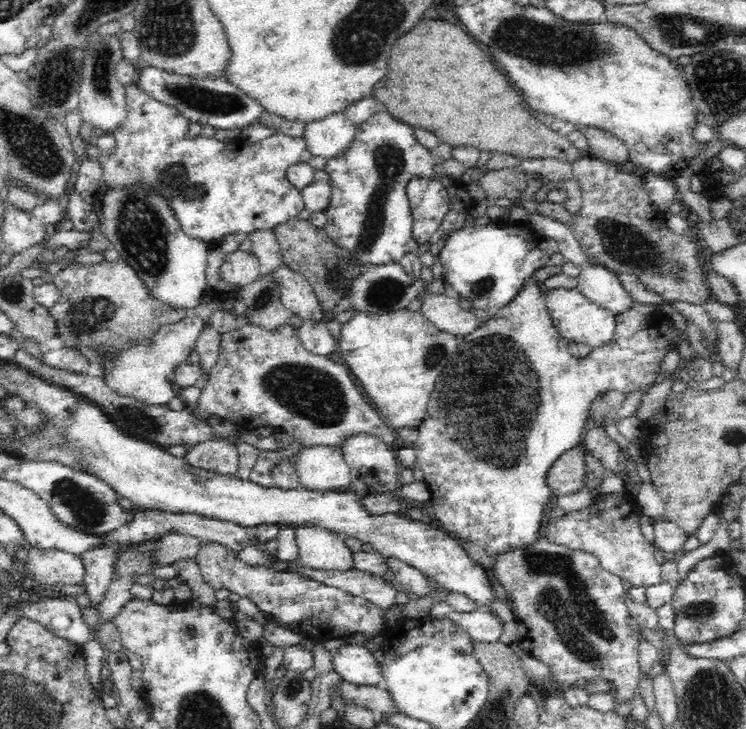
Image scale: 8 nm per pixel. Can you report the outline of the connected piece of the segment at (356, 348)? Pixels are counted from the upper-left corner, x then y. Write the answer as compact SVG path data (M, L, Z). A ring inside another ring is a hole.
M401 309L387 314L358 311L342 324L338 352L390 427L417 428L426 416L434 382L456 353L458 340L458 336L436 329L421 311Z

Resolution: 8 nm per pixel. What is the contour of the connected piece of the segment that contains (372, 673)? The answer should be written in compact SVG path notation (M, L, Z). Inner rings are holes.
M348 643L333 652L333 665L344 681L357 685L382 682L383 666L376 662L373 651L363 644Z

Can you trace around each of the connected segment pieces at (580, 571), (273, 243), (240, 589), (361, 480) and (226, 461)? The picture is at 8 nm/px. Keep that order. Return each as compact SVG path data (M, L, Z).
M540 537L524 549L494 558L489 575L495 576L506 590L517 623L517 641L523 644L529 656L551 667L551 676L546 684L563 689L577 683L592 684L596 678L605 678L616 688L611 693L615 702L632 702L641 680L638 661L641 636L628 626L631 616L624 581L606 570L593 554L550 542L546 537Z
M257 230L247 238L251 241L251 251L258 257L262 274L272 273L284 265L283 254L273 231Z
M201 542L194 558L202 579L214 590L226 589L241 598L248 598L282 628L301 630L309 638L330 640L364 633L373 637L385 628L386 610L360 596L354 596L337 587L318 582L305 572L274 571L268 564L253 566L238 558L236 550L218 542Z
M360 432L360 434L350 434L349 438L343 440L342 453L346 462L349 463L351 470L351 483L347 486L346 490L354 491L358 495L366 496L369 494L378 494L378 492L397 492L400 486L400 462L397 459L396 449L393 446L388 447L381 439L378 439L373 434L366 434Z
M215 435L214 439L192 445L183 458L194 468L236 477L240 453L233 440Z

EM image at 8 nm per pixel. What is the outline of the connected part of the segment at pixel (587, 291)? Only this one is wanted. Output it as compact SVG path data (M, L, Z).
M588 264L581 267L576 288L593 304L615 316L627 312L634 302L621 285L618 275L602 265Z

